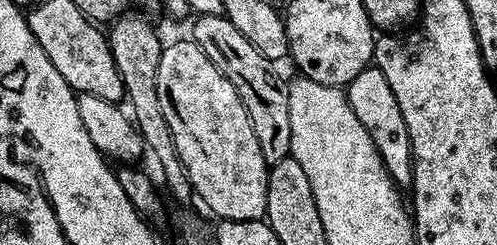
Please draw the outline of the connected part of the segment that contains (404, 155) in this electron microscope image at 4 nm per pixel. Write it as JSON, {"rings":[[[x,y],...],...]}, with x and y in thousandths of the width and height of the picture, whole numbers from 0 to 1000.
{"rings":[[[753,261],[736,269],[698,355],[694,380],[702,408],[702,441],[710,441],[718,490],[734,506],[734,539],[751,571],[787,739],[797,763],[819,767],[827,755],[827,592],[823,588],[823,522],[815,522],[815,473],[807,473],[807,437],[799,429],[799,392],[791,392],[791,359],[783,359],[783,327],[775,327],[775,294],[767,294]]]}

